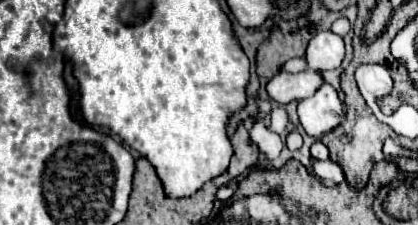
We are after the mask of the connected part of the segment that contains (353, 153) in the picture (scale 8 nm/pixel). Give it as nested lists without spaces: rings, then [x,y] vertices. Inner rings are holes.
[[[349,63],[347,69],[343,71],[343,77],[341,77],[341,87],[345,91],[345,121],[343,121],[343,125],[339,125],[339,129],[333,129],[331,133],[321,137],[321,141],[331,151],[331,159],[341,165],[347,183],[355,191],[361,191],[367,185],[373,165],[377,161],[385,159],[383,151],[381,151],[383,149],[383,141],[373,141],[373,113],[367,107],[365,99],[361,97],[359,89],[357,89],[357,83],[355,83],[355,69],[359,65],[363,65],[363,63]],[[375,143],[379,143],[379,145],[375,145]]]

